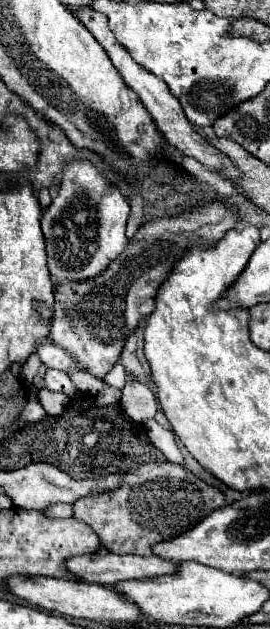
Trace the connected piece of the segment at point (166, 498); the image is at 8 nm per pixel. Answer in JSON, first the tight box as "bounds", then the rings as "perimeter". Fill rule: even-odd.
{"bounds":[73,462,225,556],"perimeter":[[[149,462],[123,474],[121,486],[115,492],[99,492],[79,498],[73,504],[73,516],[95,530],[101,548],[107,552],[151,556],[151,546],[155,542],[191,530],[221,506],[225,506],[223,492],[203,480],[193,482],[193,474],[183,466],[171,462]]]}

